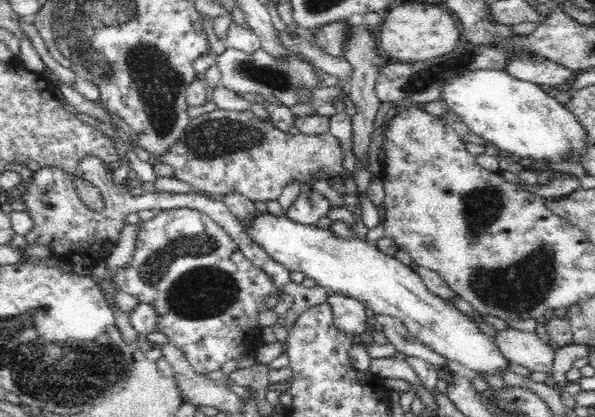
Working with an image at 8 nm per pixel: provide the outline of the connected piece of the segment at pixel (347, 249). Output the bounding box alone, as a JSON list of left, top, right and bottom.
[240,211,509,375]

